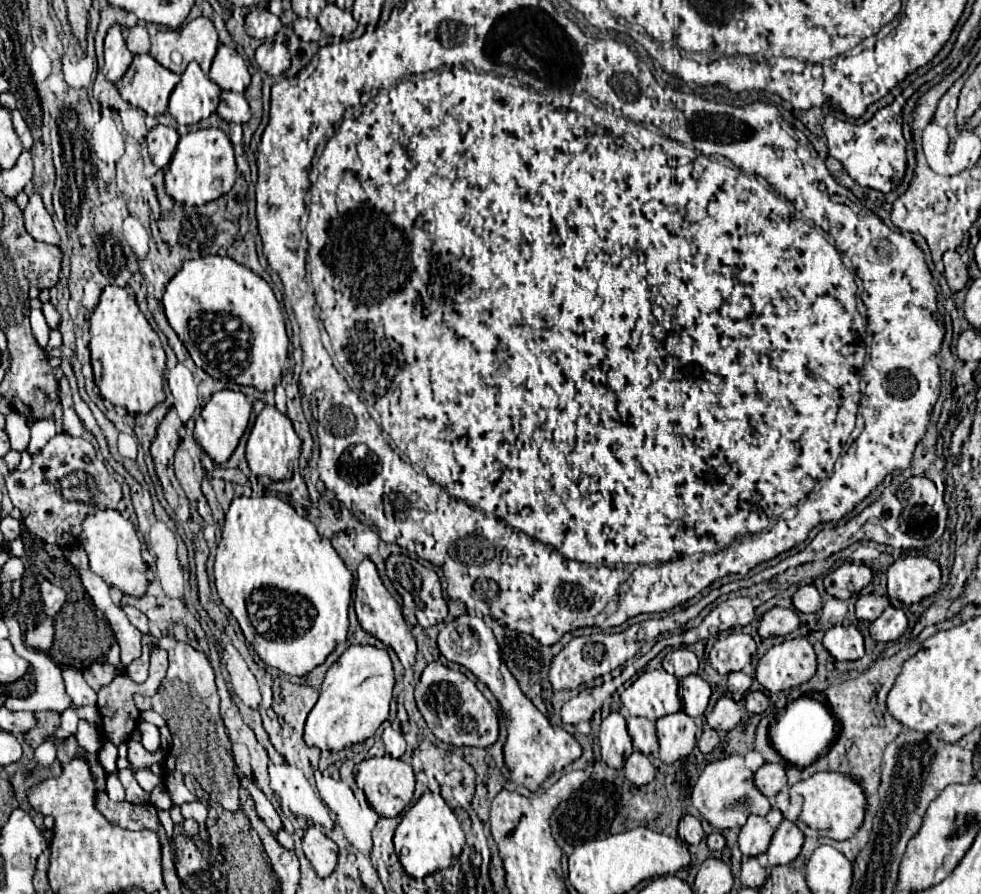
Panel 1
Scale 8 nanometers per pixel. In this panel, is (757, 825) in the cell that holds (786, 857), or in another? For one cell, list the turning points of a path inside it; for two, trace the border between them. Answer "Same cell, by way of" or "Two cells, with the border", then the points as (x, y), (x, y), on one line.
Two cells, with the border (766, 853), (772, 841), (772, 836), (783, 819)

